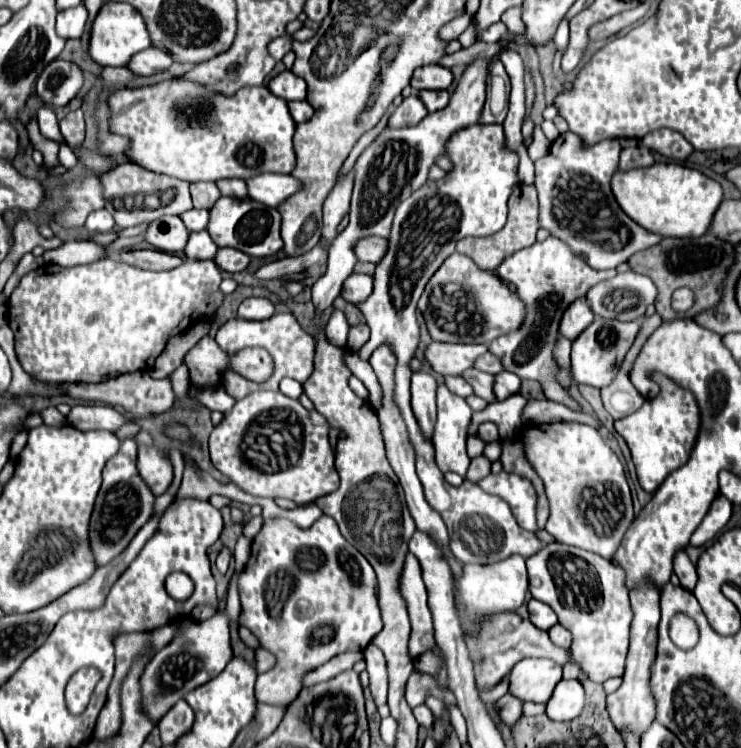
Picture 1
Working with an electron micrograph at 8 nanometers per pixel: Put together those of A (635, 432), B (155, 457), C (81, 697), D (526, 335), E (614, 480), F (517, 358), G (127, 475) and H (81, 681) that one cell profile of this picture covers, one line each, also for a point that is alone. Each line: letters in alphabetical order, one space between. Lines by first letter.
A
B
C H
D F
E
G

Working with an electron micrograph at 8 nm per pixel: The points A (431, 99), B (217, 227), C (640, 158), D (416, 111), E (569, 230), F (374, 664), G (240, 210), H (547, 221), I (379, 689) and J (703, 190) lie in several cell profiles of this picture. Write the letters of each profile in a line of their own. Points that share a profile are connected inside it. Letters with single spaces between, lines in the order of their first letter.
A
B G
C
D
E H
F I
J

